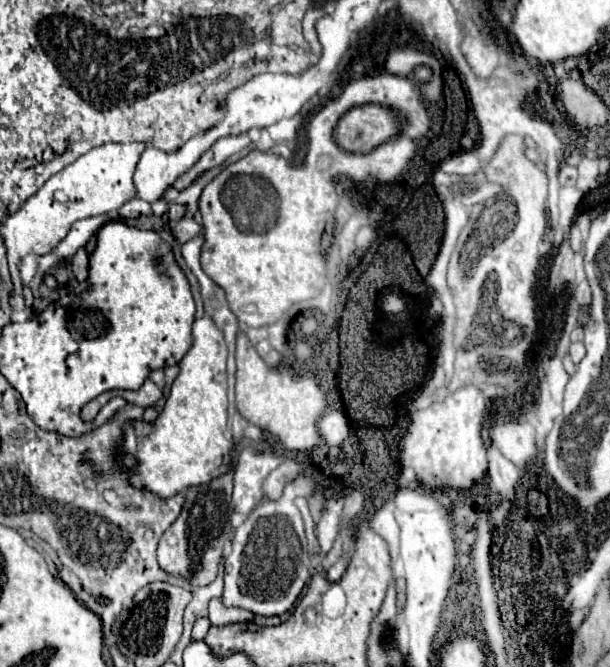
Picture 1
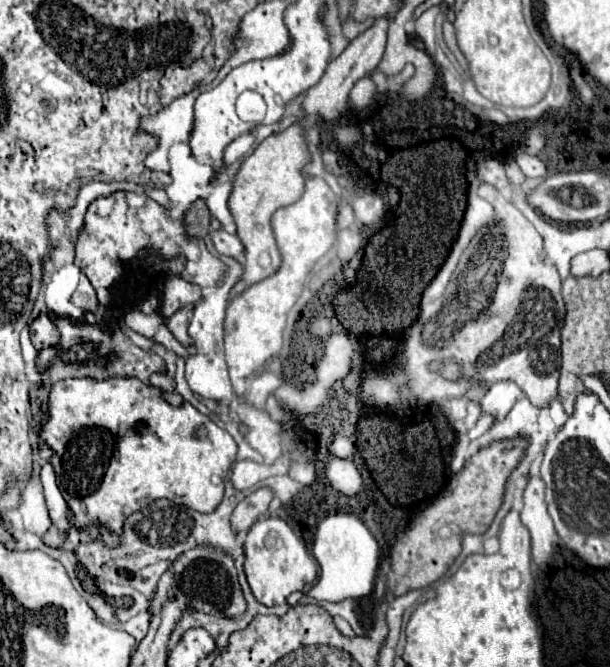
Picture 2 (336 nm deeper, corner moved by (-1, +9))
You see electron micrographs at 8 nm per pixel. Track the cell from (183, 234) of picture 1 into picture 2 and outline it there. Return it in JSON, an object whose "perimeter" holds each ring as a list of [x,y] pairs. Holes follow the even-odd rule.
{"perimeter":[[[221,228],[221,230],[211,232],[211,240],[213,240],[213,246],[215,246],[217,252],[221,252],[221,254],[225,254],[225,256],[233,256],[235,260],[241,258],[243,244],[241,244],[241,240],[239,240],[235,234],[229,234],[229,232],[225,232],[225,230]]]}

